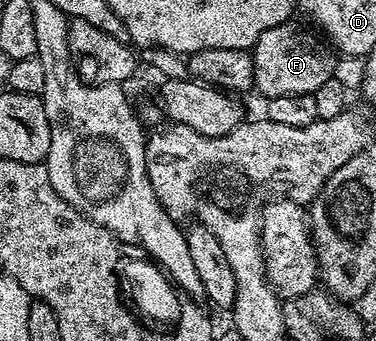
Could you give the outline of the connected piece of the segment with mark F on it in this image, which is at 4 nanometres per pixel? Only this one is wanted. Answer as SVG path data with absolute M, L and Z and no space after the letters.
M296 21L280 23L267 29L267 33L263 33L263 37L259 37L257 44L251 48L255 61L253 85L258 92L261 90L265 94L266 100L283 97L287 93L312 95L319 85L323 85L323 81L333 78L334 52L306 27L300 27Z

